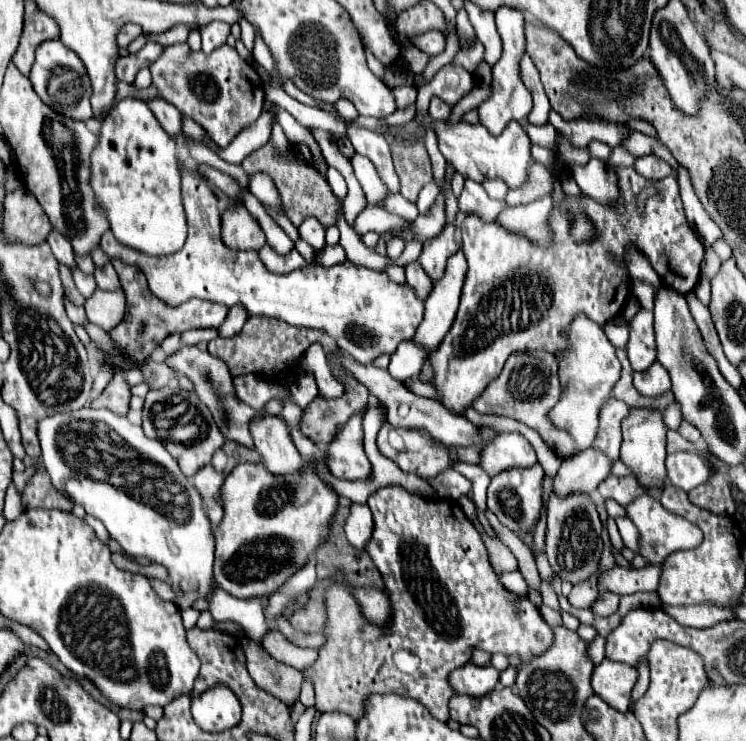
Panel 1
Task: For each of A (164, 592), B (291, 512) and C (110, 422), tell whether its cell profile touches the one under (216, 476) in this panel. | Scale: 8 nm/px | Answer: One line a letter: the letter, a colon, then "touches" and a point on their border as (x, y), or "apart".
A: apart
B: touches (221, 500)
C: touches (202, 501)

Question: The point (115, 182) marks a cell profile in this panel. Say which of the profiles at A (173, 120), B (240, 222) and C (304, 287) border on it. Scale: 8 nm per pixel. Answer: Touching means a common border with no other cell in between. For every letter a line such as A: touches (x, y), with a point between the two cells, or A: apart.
A: touches (157, 119)
B: apart
C: touches (185, 221)

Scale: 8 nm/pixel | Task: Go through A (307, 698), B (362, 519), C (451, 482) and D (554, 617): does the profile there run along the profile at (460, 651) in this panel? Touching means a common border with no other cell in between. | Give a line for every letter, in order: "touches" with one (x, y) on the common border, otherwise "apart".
A: touches (313, 689)
B: touches (373, 524)
C: touches (445, 496)
D: touches (544, 619)

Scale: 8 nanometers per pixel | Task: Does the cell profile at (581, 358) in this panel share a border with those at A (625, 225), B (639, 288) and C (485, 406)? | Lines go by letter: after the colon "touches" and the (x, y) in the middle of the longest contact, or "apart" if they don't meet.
A: touches (571, 322)
B: apart
C: touches (556, 403)

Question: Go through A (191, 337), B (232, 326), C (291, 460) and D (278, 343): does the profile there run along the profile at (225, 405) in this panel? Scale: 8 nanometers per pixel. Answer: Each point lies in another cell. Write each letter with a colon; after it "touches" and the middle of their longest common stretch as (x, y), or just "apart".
A: touches (188, 344)
B: apart
C: touches (249, 430)
D: touches (222, 360)

